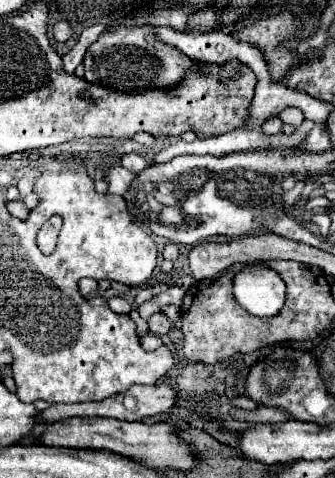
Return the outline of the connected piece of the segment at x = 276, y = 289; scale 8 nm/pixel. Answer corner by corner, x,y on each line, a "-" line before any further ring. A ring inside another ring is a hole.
253,261
233,277
233,297
247,313
273,317
285,305
285,281
265,261

